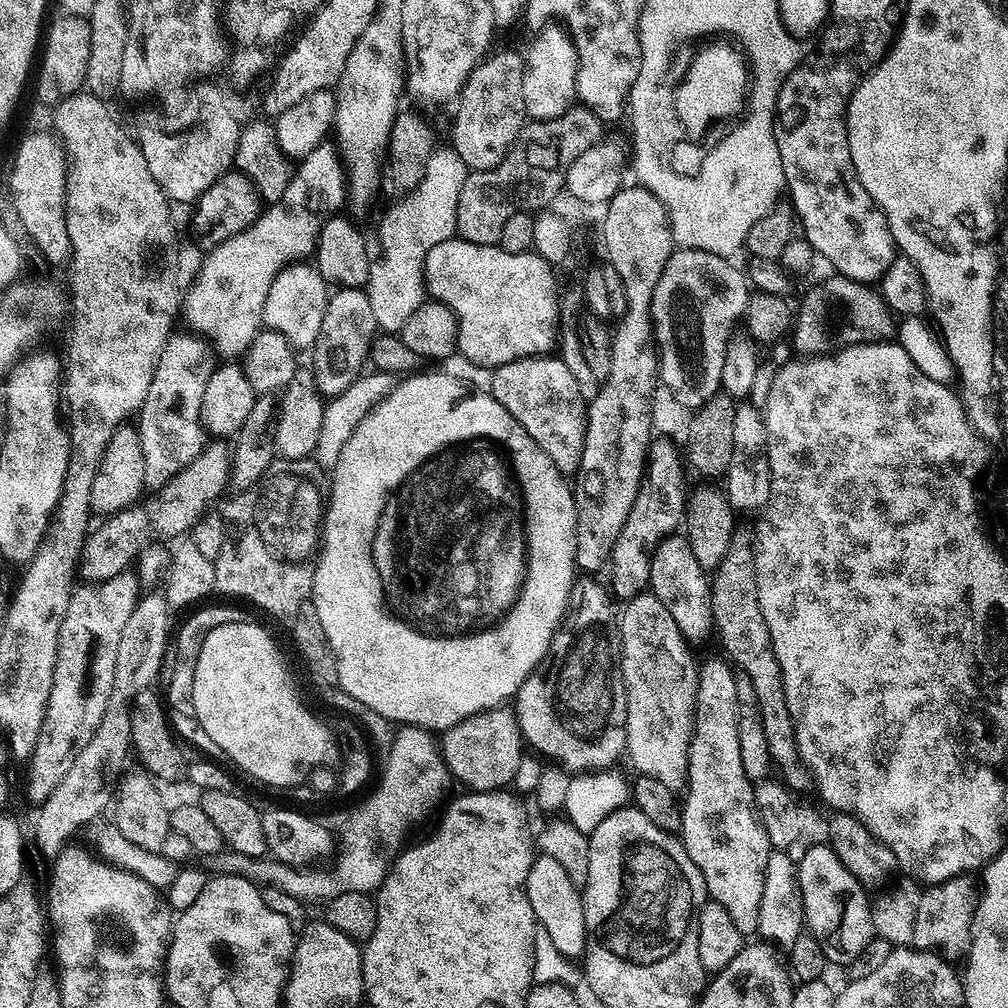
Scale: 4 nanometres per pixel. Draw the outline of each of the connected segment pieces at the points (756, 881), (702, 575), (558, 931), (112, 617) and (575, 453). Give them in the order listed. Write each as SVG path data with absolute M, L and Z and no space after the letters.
M727 659L708 660L699 665L700 685L696 691L696 725L692 727L692 741L688 751L688 782L682 796L679 835L688 856L698 866L709 897L716 900L730 914L734 926L745 938L755 937L759 930L758 910L762 901L763 879L766 878L767 858L773 847L760 825L760 817L752 803L752 785L742 770L738 751L738 690L734 690L736 672Z
M673 534L664 539L652 552L650 562L650 578L648 588L653 596L670 610L670 618L678 622L678 630L689 645L697 646L714 632L712 623L712 585L709 573L698 566L698 558L694 558L694 550L690 550L688 537Z
M537 855L530 866L530 874L526 874L524 889L530 910L534 910L536 915L537 925L550 934L554 946L558 946L558 950L562 950L562 954L569 958L583 957L586 938L584 898L578 885L570 882L566 869L559 862L554 862L554 858Z
M132 570L99 584L85 583L84 588L77 587L73 591L70 606L66 606L66 618L62 618L62 626L58 630L58 654L54 662L54 682L50 686L50 702L46 706L46 718L42 722L38 742L27 761L28 796L36 806L41 806L54 794L55 787L62 782L70 766L74 765L77 752L94 737L94 732L98 730L102 716L106 713L106 704L114 684L118 646L126 622L129 621L142 597L140 583L142 583L141 577Z
M552 354L531 356L491 369L490 391L495 400L514 414L522 430L550 454L550 462L554 462L560 472L574 474L582 462L588 410L578 390L578 382L574 382L574 374L570 374L563 359L556 357L555 360L554 357Z

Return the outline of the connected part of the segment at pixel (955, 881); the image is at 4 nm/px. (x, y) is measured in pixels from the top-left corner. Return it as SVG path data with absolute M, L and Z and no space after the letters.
M968 874L952 876L940 884L933 884L923 889L914 919L911 947L937 950L949 957L963 957L967 953L972 947L972 923L982 895L977 881L975 884L972 879L973 877Z

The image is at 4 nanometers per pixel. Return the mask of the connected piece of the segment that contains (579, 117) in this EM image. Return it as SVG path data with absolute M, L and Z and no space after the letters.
M573 106L562 117L553 120L532 120L525 123L519 138L512 143L512 148L490 170L481 172L469 171L466 182L462 186L462 194L458 194L458 222L456 236L475 244L499 245L502 238L502 226L513 214L519 212L535 213L544 210L559 192L565 191L564 179L570 166L578 158L578 154L586 154L590 146L594 146L605 135L605 125L594 115L591 108Z

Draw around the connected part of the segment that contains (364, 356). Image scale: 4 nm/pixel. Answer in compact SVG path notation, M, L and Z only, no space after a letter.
M337 287L329 295L326 312L323 315L321 333L318 334L314 351L311 353L311 355L313 354L312 361L310 361L312 376L316 379L316 388L319 390L321 397L333 398L342 394L362 375L366 365L369 363L372 354L372 342L377 335L378 329L374 318L374 309L370 306L370 298L367 291L363 287Z

